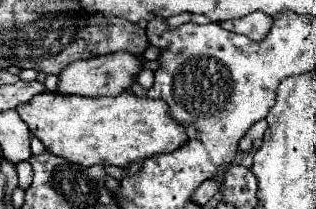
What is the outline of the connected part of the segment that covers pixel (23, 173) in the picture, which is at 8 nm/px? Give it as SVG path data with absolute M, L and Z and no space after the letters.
M22 161L22 163L16 163L16 171L18 171L18 177L20 177L20 187L26 189L30 185L30 179L32 179L32 167L28 161Z

